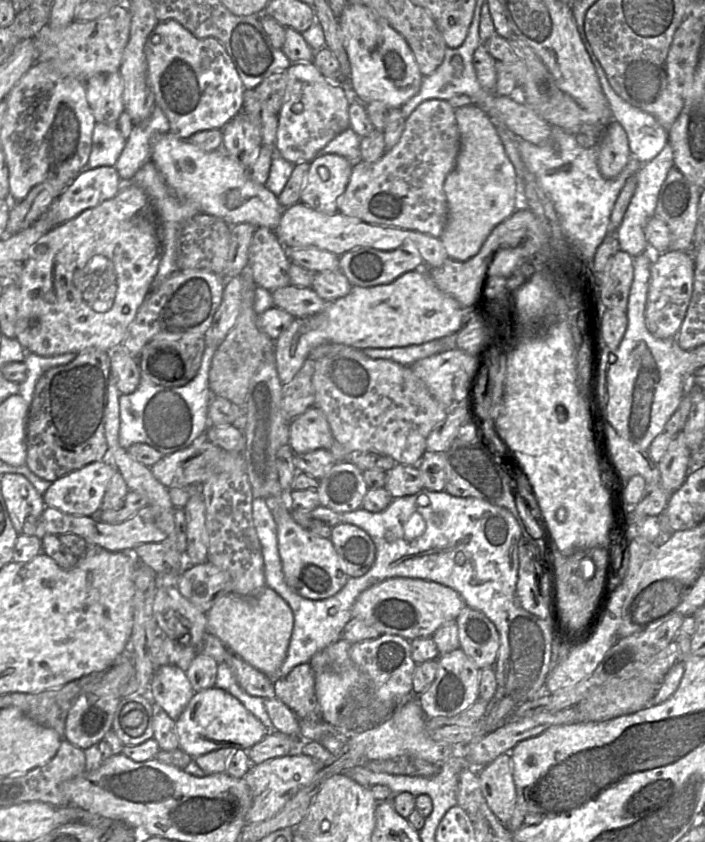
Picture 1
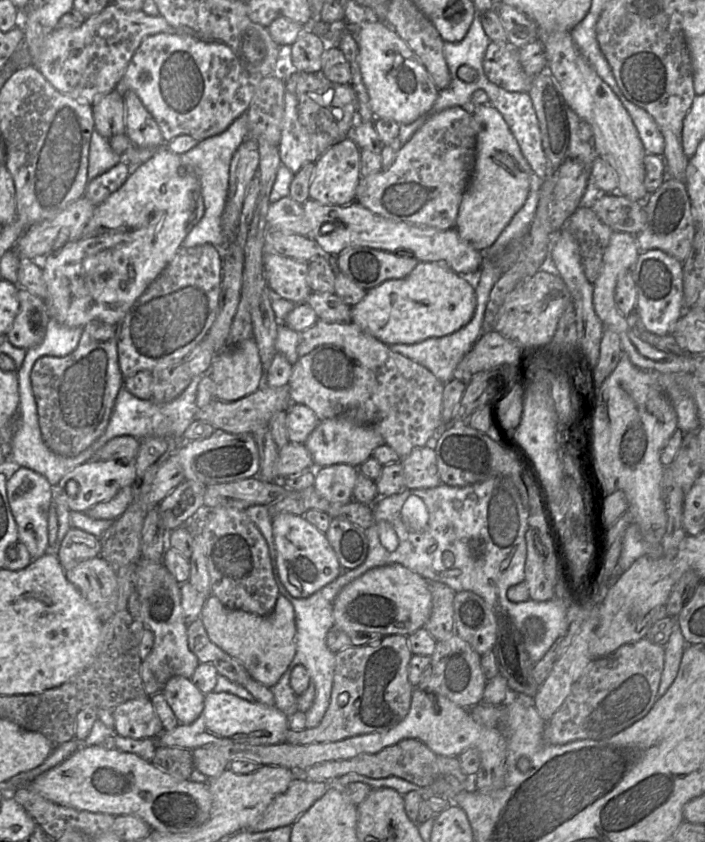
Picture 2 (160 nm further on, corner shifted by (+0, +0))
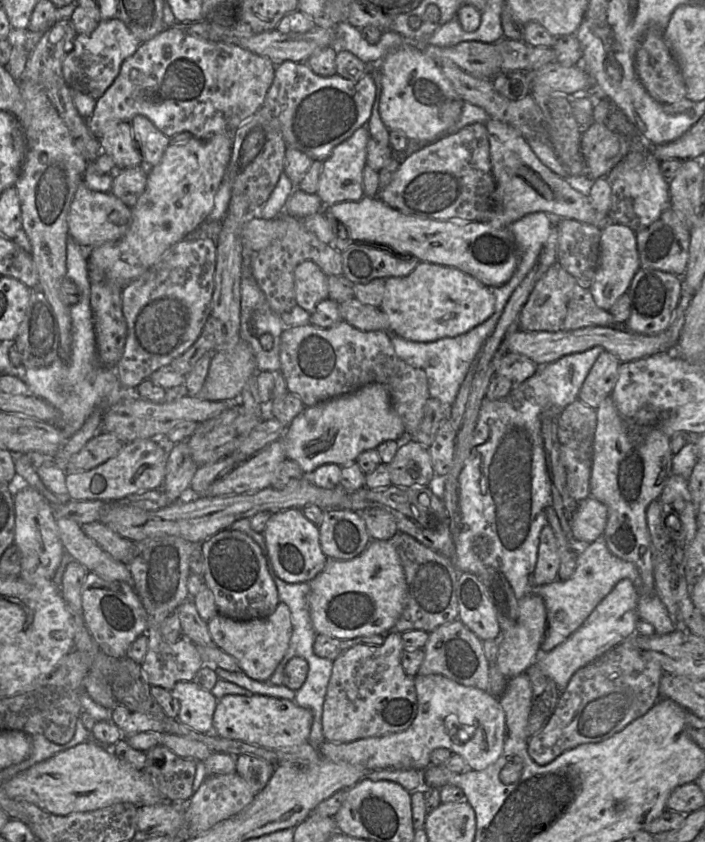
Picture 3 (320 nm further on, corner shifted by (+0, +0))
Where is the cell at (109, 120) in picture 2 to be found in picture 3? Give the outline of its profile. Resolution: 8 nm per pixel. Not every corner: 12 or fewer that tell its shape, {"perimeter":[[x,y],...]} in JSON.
{"perimeter":[[129,122],[99,138],[116,169],[143,165]]}

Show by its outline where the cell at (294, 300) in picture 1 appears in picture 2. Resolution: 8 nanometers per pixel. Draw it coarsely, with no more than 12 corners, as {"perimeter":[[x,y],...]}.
{"perimeter":[[335,294],[305,301],[319,321],[347,323],[352,307]]}

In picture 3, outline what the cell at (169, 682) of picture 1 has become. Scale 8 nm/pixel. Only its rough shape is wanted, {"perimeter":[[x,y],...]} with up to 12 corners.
{"perimeter":[[193,681],[171,690],[180,705],[177,720],[213,733],[218,700]]}

